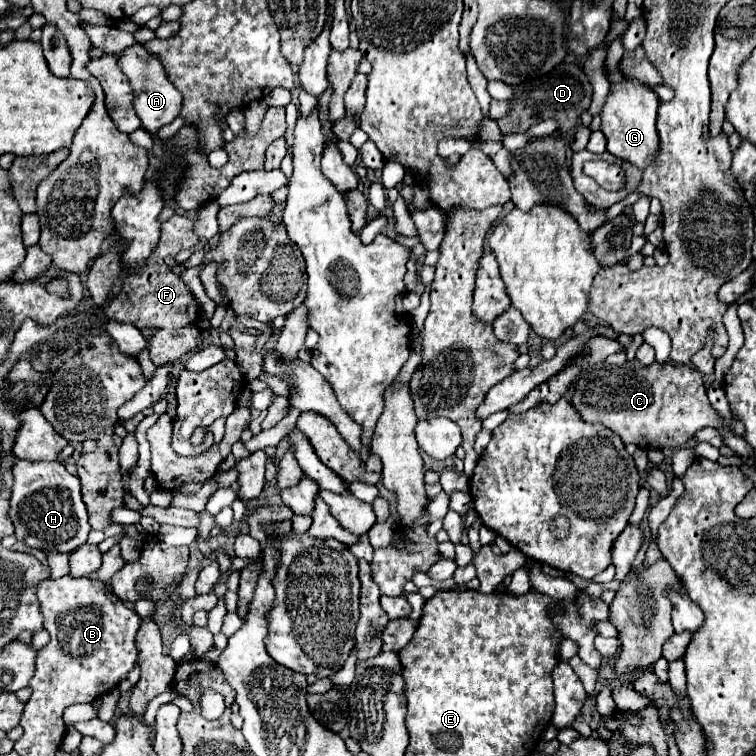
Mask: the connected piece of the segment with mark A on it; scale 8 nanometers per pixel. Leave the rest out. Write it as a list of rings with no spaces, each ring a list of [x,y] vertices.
[[[134,43],[126,49],[122,49],[116,57],[118,57],[120,71],[130,79],[130,87],[134,91],[134,109],[136,109],[136,115],[142,119],[142,127],[148,133],[156,133],[162,125],[172,123],[180,115],[182,95],[168,79],[160,59],[156,55],[152,55],[142,43]]]

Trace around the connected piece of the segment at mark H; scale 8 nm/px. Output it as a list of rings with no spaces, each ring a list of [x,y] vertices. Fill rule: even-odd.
[[[16,461],[14,485],[10,497],[10,513],[16,527],[16,539],[30,549],[70,553],[82,547],[90,533],[88,511],[80,495],[80,479],[70,475],[64,465],[56,463],[36,463],[36,461]]]

